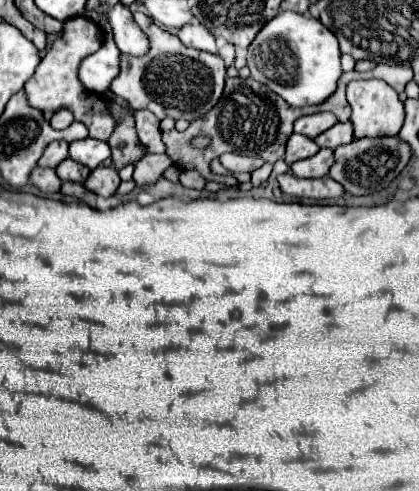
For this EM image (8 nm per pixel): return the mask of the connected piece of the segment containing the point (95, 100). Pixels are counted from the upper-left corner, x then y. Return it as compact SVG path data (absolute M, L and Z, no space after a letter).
M86 16L72 18L64 24L62 36L52 44L52 48L42 58L36 74L26 82L24 92L26 100L32 108L38 108L40 112L56 112L60 108L66 108L74 114L74 120L88 126L90 136L96 140L108 140L114 120L106 110L106 102L100 94L88 92L84 86L80 86L80 80L76 76L76 68L80 60L88 54L94 54L102 46L102 30L92 20L86 20Z

